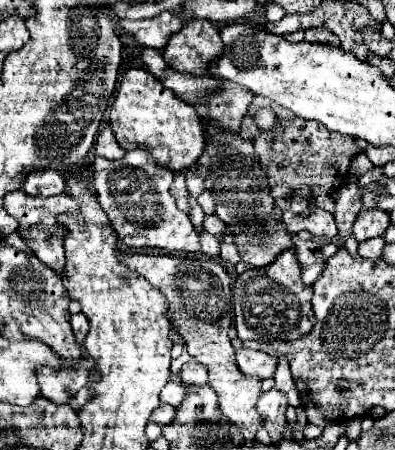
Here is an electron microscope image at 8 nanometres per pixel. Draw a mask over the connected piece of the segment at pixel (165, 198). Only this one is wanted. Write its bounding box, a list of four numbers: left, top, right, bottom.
[93,150,201,254]

